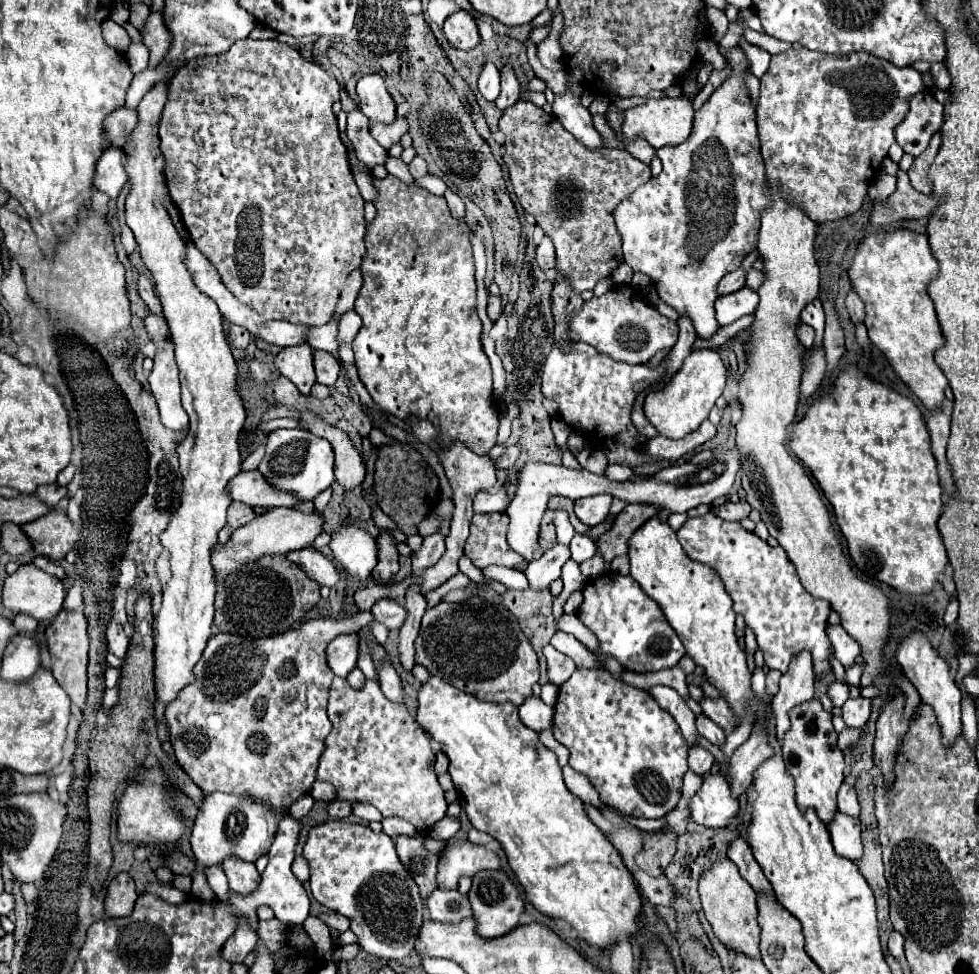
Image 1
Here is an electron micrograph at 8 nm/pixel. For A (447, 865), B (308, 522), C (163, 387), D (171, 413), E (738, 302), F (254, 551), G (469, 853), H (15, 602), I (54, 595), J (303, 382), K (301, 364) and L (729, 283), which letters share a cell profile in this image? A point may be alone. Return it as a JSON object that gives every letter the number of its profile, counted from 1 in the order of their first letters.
{"A":1,"B":2,"C":3,"D":3,"E":4,"F":2,"G":1,"H":5,"I":5,"J":6,"K":6,"L":7}

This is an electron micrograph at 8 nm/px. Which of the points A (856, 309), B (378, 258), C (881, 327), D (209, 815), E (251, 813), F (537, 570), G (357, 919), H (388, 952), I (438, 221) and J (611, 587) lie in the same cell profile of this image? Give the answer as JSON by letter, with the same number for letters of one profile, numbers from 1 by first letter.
{"A":1,"B":2,"C":3,"D":4,"E":4,"F":5,"G":6,"H":6,"I":2,"J":7}

